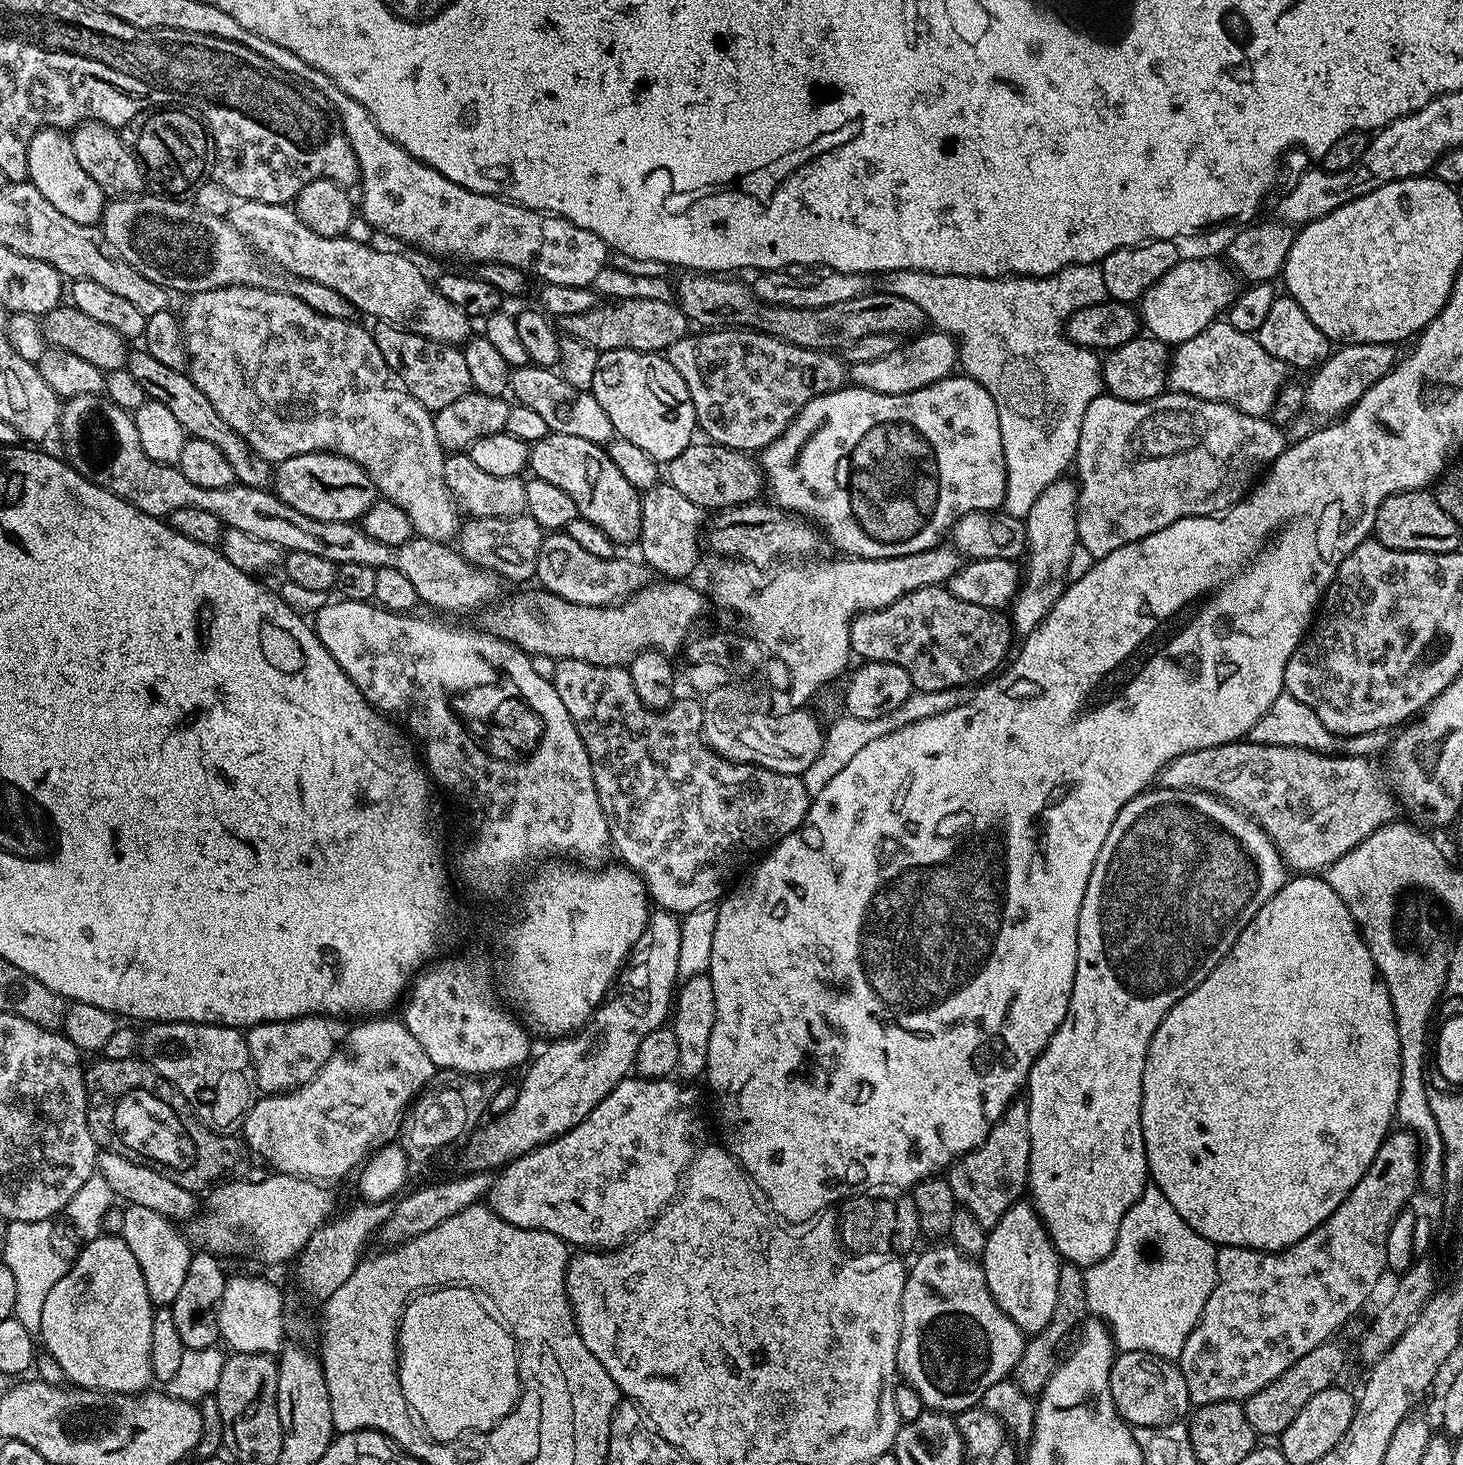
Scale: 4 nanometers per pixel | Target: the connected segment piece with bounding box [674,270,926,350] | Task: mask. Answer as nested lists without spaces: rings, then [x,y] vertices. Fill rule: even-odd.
[[[692,270],[681,276],[684,277],[674,284],[675,299],[693,325],[704,324],[700,326],[708,330],[749,328],[751,332],[770,334],[794,346],[842,350],[849,340],[857,340],[865,334],[916,334],[925,327],[923,324],[926,324],[924,312],[918,310],[914,302],[879,290],[869,291],[858,298],[850,298],[850,302],[834,302],[834,306],[795,308],[762,302],[749,285],[724,274],[701,274]]]

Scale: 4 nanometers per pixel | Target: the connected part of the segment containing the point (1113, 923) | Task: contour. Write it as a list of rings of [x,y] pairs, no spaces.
[[[1156,786],[1126,802],[1118,818],[1114,818],[1114,826],[1110,826],[1110,834],[1106,834],[1106,842],[1102,842],[1102,850],[1098,850],[1094,870],[1090,870],[1090,882],[1082,898],[1082,910],[1078,914],[1078,954],[1068,1013],[1042,1055],[1034,1062],[1026,1081],[1026,1099],[1030,1114],[1030,1158],[1026,1192],[1030,1197],[1030,1203],[1036,1208],[1036,1213],[1042,1218],[1053,1246],[1067,1263],[1077,1264],[1079,1268],[1086,1269],[1109,1256],[1114,1250],[1114,1242],[1118,1242],[1118,1226],[1122,1226],[1126,1210],[1130,1210],[1130,1206],[1138,1202],[1142,1190],[1150,1182],[1140,1121],[1142,1074],[1150,1042],[1163,1022],[1164,1015],[1179,1000],[1186,998],[1190,990],[1197,988],[1212,973],[1214,966],[1222,962],[1222,958],[1226,958],[1238,934],[1242,934],[1242,930],[1252,921],[1254,914],[1258,914],[1258,910],[1262,910],[1262,906],[1266,906],[1266,902],[1270,902],[1274,894],[1278,894],[1285,879],[1284,859],[1280,857],[1280,851],[1272,839],[1260,829],[1260,825],[1239,808],[1230,807],[1226,801],[1219,800],[1217,796],[1208,792],[1170,790]]]

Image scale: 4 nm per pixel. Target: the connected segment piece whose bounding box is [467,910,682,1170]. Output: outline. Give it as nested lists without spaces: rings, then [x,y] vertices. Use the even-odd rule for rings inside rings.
[[[656,910],[649,915],[648,925],[642,938],[638,938],[638,942],[626,961],[626,970],[619,973],[620,989],[617,990],[616,997],[614,997],[614,992],[611,999],[601,1003],[600,1007],[592,1013],[591,1020],[579,1032],[553,1039],[549,1043],[552,1045],[537,1060],[535,1057],[523,1069],[524,1077],[520,1082],[518,1081],[514,1104],[505,1113],[497,1115],[492,1120],[493,1124],[486,1125],[485,1123],[475,1133],[477,1136],[473,1138],[472,1145],[468,1148],[469,1165],[467,1167],[469,1169],[492,1170],[492,1167],[493,1169],[503,1167],[522,1154],[566,1134],[574,1126],[578,1126],[578,1122],[585,1120],[590,1110],[594,1110],[594,1106],[598,1106],[598,1102],[602,1102],[602,1098],[606,1098],[606,1094],[610,1094],[610,1090],[614,1090],[614,1086],[618,1086],[618,1082],[625,1080],[633,1071],[642,1038],[646,1038],[650,1030],[665,1027],[670,1016],[670,1009],[674,1004],[674,993],[678,988],[676,975],[678,946],[682,942],[680,921],[681,917],[675,912]]]

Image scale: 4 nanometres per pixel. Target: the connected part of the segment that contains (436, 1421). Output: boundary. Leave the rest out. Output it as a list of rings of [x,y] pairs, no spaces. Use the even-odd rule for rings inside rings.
[[[433,1288],[413,1296],[400,1316],[400,1331],[396,1333],[399,1386],[412,1407],[412,1415],[434,1440],[458,1440],[465,1434],[497,1428],[514,1411],[520,1399],[516,1340],[486,1304],[484,1309],[483,1303],[485,1301],[470,1288]]]

